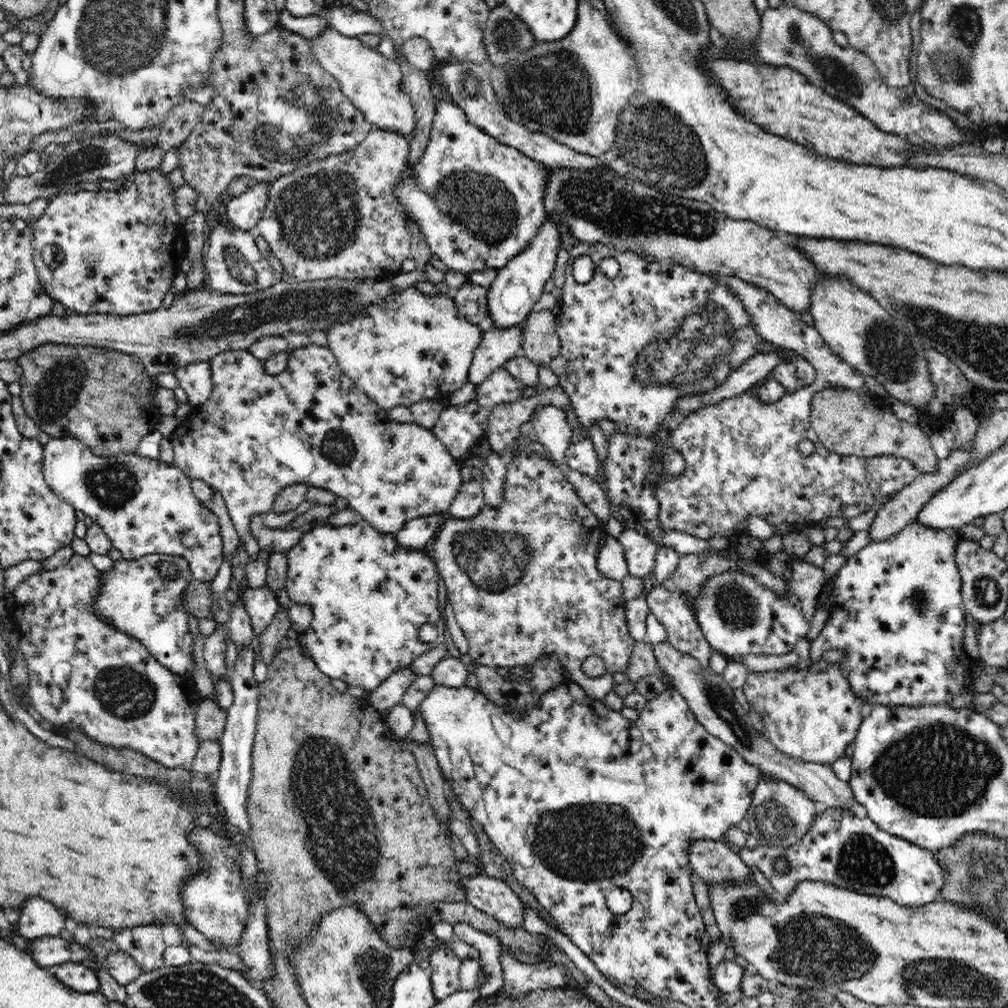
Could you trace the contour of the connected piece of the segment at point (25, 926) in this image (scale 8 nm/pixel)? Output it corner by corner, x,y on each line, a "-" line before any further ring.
40,897
24,905
17,923
19,933
27,940
41,936
58,937
64,928
72,928
56,906

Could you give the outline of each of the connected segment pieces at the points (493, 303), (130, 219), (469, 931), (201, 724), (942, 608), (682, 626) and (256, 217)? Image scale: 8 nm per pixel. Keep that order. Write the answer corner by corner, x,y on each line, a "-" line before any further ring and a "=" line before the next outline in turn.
546,219
540,225
540,230
532,244
520,255
511,258
506,266
498,269
494,283
487,289
486,299
489,302
489,311
492,321
484,326
490,328
510,328
522,323
532,311
532,306
540,300
546,282
552,278
556,268
556,256
562,246
562,232
560,225
553,220
=
156,168
150,172
132,172
122,180
121,188
113,192
81,190
51,197
44,214
31,221
33,263
44,291
78,315
126,316
162,307
162,300
187,254
185,220
176,215
173,194
169,174
162,174
=
463,922
453,924
453,935
455,939
471,944
479,950
482,972
486,977
484,986
480,988
480,997
495,995
503,986
502,963
500,963
503,944
496,937
=
213,697
205,698
197,709
197,734
201,741
220,739
227,722
227,713
=
916,519
906,523
902,530
895,531
887,539
874,541
868,546
862,548
848,558
845,565
840,568
838,573
830,578
828,586
824,590
823,600
820,600
818,606
823,605
830,616
828,622
817,636
815,643
815,652
825,650
844,649
846,657
842,662
849,669
849,683
852,684
853,691
858,696
864,696
866,703
872,706
912,706
917,704
944,703
952,704
954,695
958,694
960,689
968,688
974,684
971,672
971,664
974,660
968,656
964,650
964,628
967,624
965,617
965,606
962,598
962,579
960,567
957,563
957,545
960,544
961,533
953,527
935,528
926,526
920,520
=
655,586
645,593
646,603
650,612
664,625
668,635
669,643
690,656
694,656
696,660
707,670
710,668
710,656
712,656
712,645
708,643
696,617
694,616
689,602
686,602
682,595
676,594
674,591
666,590
663,586
=
264,181
256,182
246,192
235,196
228,204
229,220
245,231
251,231
258,225
269,202
268,183
272,182
264,183

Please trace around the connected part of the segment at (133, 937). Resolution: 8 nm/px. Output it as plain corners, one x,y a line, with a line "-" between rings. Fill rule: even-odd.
156,926
121,929
120,933
113,935
113,942
138,963
142,973
152,972
165,966
163,953
166,945
162,939
162,930

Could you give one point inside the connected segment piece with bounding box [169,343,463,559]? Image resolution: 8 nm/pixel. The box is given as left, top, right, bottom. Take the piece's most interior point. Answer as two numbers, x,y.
257,434

